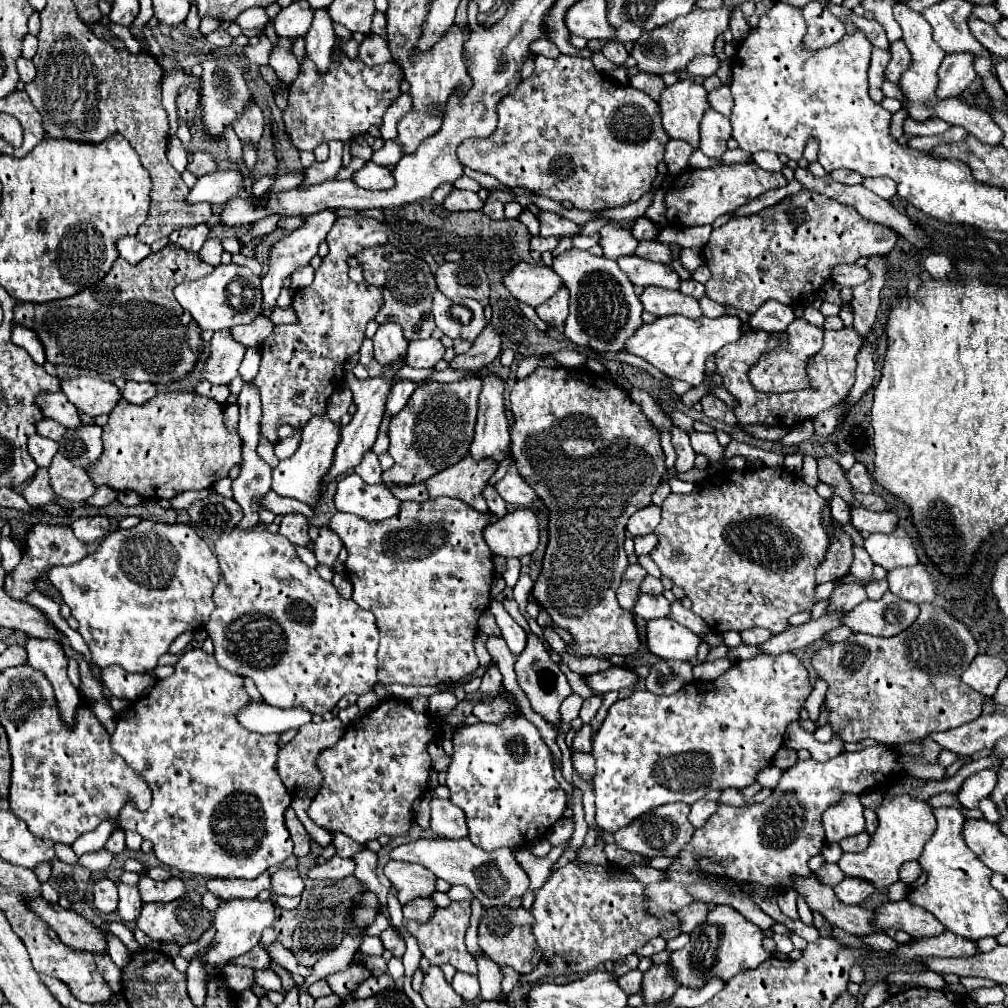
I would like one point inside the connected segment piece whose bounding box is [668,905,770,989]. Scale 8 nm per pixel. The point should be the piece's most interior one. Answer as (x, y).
(738, 948)

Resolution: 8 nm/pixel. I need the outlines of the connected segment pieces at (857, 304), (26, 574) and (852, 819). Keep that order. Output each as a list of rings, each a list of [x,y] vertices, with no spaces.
[[[870,257],[868,269],[872,271],[872,279],[860,287],[854,287],[854,299],[850,303],[854,311],[854,329],[858,329],[858,333],[864,337],[864,343],[868,343],[868,335],[880,307],[880,291],[888,269],[886,257]]]
[[[36,525],[28,533],[26,545],[22,551],[24,551],[24,555],[22,555],[20,565],[14,569],[14,575],[6,577],[6,583],[4,583],[4,591],[10,593],[10,597],[14,597],[14,599],[24,599],[30,591],[34,591],[34,579],[38,579],[42,569],[48,569],[52,565],[68,565],[68,563],[76,563],[76,561],[84,559],[86,557],[86,543],[78,543],[78,539],[74,539],[74,533],[70,527]]]
[[[846,795],[842,803],[830,807],[824,811],[822,823],[826,829],[826,841],[828,843],[840,843],[846,837],[858,835],[864,831],[864,815],[862,815],[862,803],[854,795]]]

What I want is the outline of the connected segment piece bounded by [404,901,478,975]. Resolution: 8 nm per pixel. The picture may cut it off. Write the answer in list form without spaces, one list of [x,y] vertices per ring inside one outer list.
[[[456,901],[446,909],[436,909],[434,917],[430,923],[416,923],[416,921],[404,921],[408,931],[418,939],[418,945],[422,949],[422,955],[432,963],[432,965],[444,965],[450,963],[458,971],[466,971],[470,975],[476,975],[476,959],[470,955],[470,951],[464,945],[464,935],[470,925],[470,903],[468,901]]]

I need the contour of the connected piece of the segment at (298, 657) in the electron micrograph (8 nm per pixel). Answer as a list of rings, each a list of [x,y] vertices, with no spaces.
[[[260,509],[260,523],[254,531],[232,529],[216,541],[216,557],[222,577],[214,587],[216,609],[210,615],[206,631],[214,641],[214,655],[218,663],[240,675],[254,679],[260,695],[268,705],[290,709],[304,707],[312,715],[324,715],[336,707],[340,697],[348,693],[362,695],[374,687],[376,679],[376,651],[378,627],[370,611],[346,601],[338,595],[332,583],[324,581],[314,569],[300,561],[294,545],[282,535],[268,533],[264,525],[274,521],[274,513]]]

